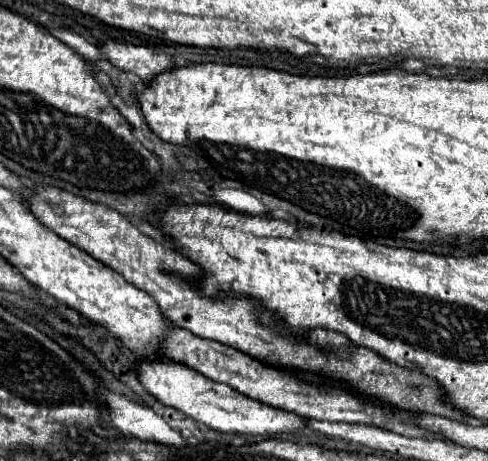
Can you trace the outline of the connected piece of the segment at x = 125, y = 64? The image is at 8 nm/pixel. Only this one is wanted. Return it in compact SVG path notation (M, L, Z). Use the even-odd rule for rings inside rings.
M109 39L101 45L97 45L97 49L109 63L119 67L121 71L129 71L129 73L141 77L143 81L149 81L155 75L159 75L161 71L173 67L169 55L151 51L145 45L119 43L119 41Z

